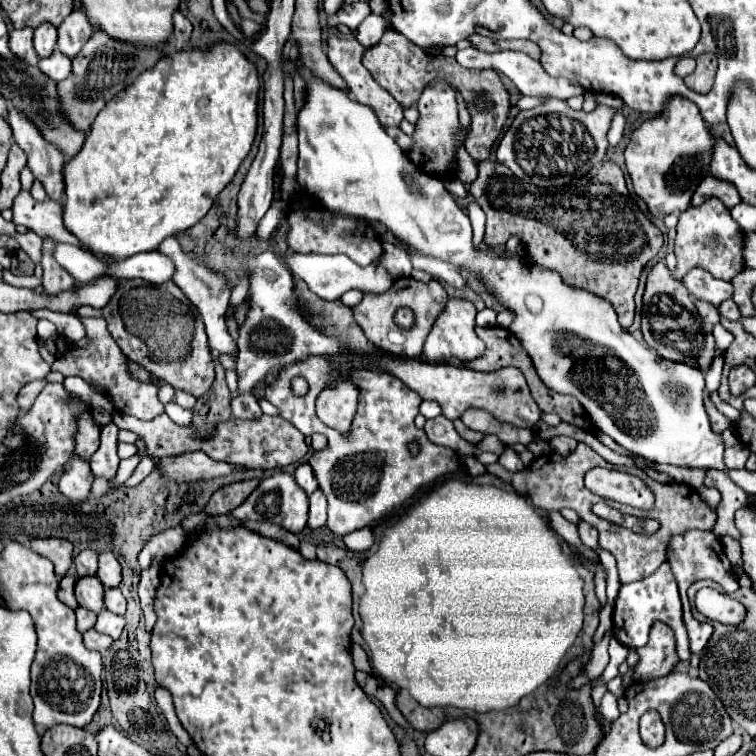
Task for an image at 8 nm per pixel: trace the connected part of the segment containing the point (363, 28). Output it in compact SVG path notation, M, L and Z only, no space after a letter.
M368 15L360 27L358 27L358 41L364 45L364 47L372 47L380 41L380 37L388 31L388 25L386 25L386 19L384 17L378 17L378 15Z

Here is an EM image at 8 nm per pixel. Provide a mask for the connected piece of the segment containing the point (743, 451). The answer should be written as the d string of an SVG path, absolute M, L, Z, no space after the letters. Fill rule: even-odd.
M738 443L736 447L730 447L724 451L724 463L728 469L742 469L750 457L750 449L744 443Z

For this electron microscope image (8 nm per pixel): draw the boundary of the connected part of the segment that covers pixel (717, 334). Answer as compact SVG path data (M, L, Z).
M720 323L714 326L712 335L717 349L725 351L732 343L734 336L726 330Z

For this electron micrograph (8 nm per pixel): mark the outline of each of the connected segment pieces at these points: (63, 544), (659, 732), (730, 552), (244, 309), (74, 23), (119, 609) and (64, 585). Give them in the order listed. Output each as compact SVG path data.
M32 539L32 549L52 561L56 575L64 577L72 567L72 543L60 539Z
M650 711L640 719L640 737L648 747L658 747L664 743L664 723L656 711Z
M726 535L726 537L722 539L722 543L724 543L726 557L730 559L730 563L742 567L742 561L740 561L740 543L738 543L734 537L730 537L730 535Z
M250 293L246 295L246 299L238 305L238 307L234 307L234 309L228 309L226 311L226 319L234 319L236 321L236 327L240 329L242 325L244 325L244 319L246 319L246 313L248 313L248 305L250 305Z
M84 11L70 13L58 27L58 51L70 59L74 59L84 43L90 39L92 27L88 25L88 19L84 17Z
M106 589L104 593L104 607L116 615L124 615L126 611L126 601L120 589Z
M66 575L62 581L60 581L60 587L58 587L58 599L64 603L64 605L68 605L68 607L76 607L78 603L76 603L76 599L74 599L74 577L70 577L70 575Z

